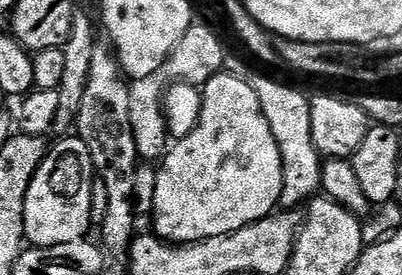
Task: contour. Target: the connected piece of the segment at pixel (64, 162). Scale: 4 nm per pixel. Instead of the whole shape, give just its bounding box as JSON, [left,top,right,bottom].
[24,137,98,247]

